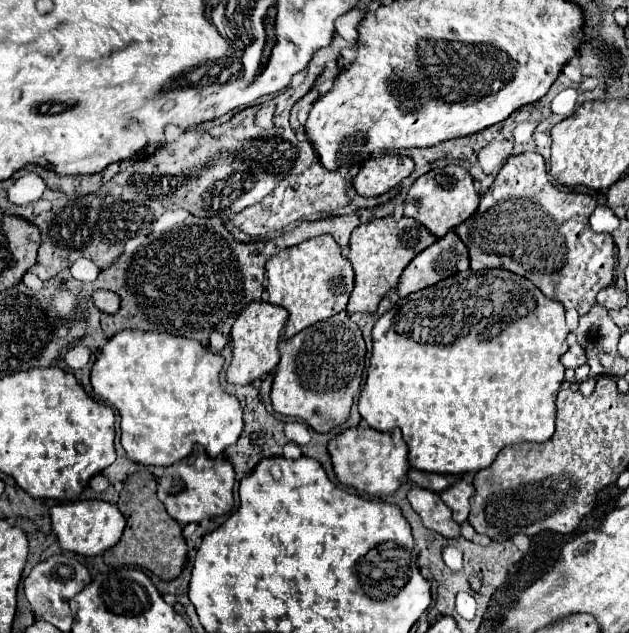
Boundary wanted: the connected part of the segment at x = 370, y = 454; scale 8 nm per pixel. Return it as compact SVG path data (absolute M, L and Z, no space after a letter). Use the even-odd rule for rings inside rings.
M364 421L358 427L346 429L340 435L336 435L330 445L332 465L336 471L336 477L342 485L350 485L356 491L368 495L368 497L388 497L398 491L402 485L402 479L410 471L408 463L408 447L402 439L402 431L392 429L388 433L378 433L376 429L368 427Z

